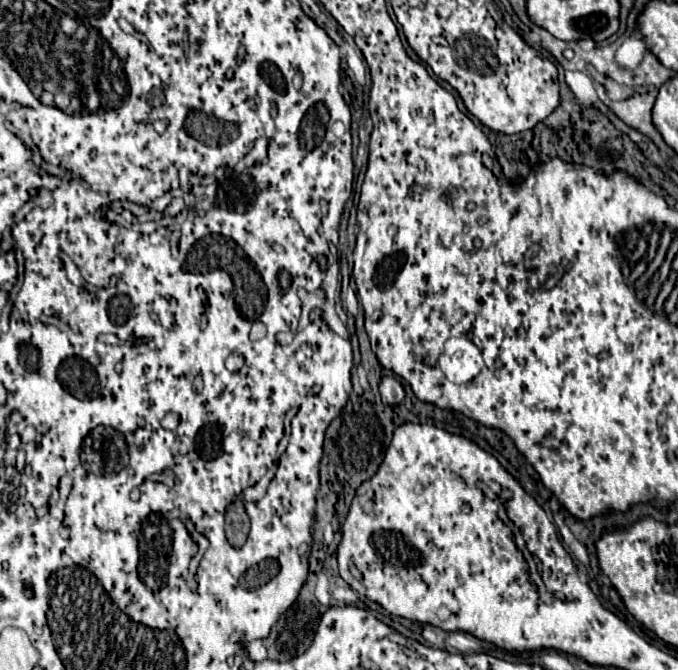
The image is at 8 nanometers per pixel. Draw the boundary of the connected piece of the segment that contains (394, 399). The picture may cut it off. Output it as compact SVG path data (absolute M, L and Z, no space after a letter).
M384 376L382 382L380 382L380 394L382 394L382 400L384 404L390 404L390 406L396 406L404 400L404 388L400 384L398 378L392 378L392 376Z

